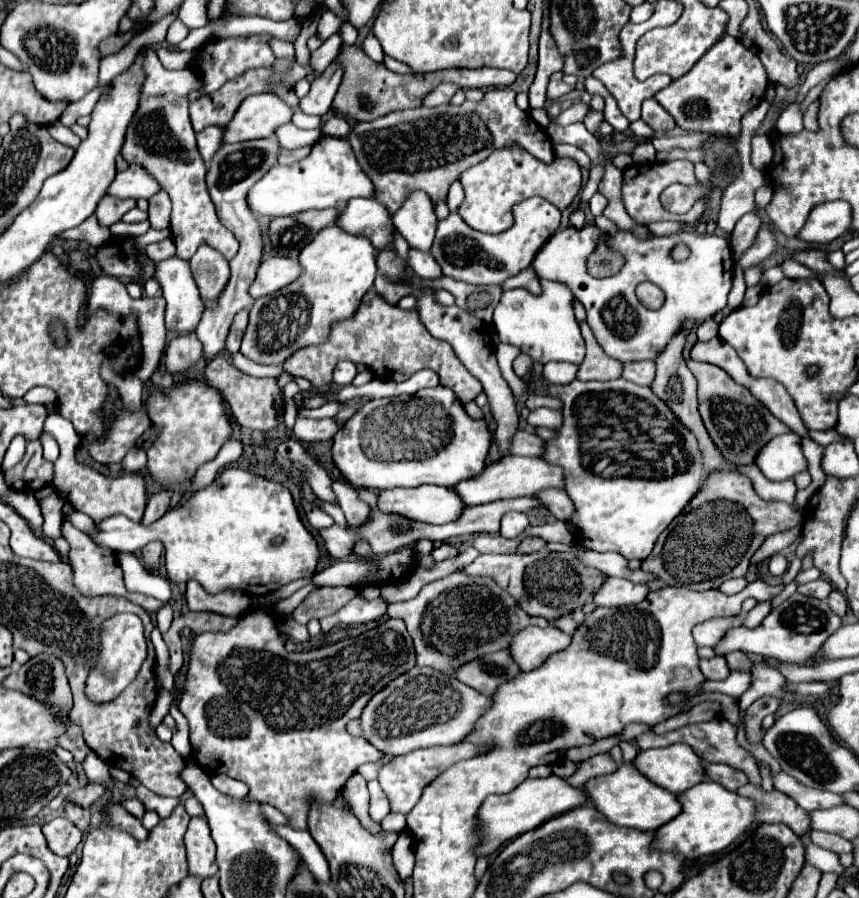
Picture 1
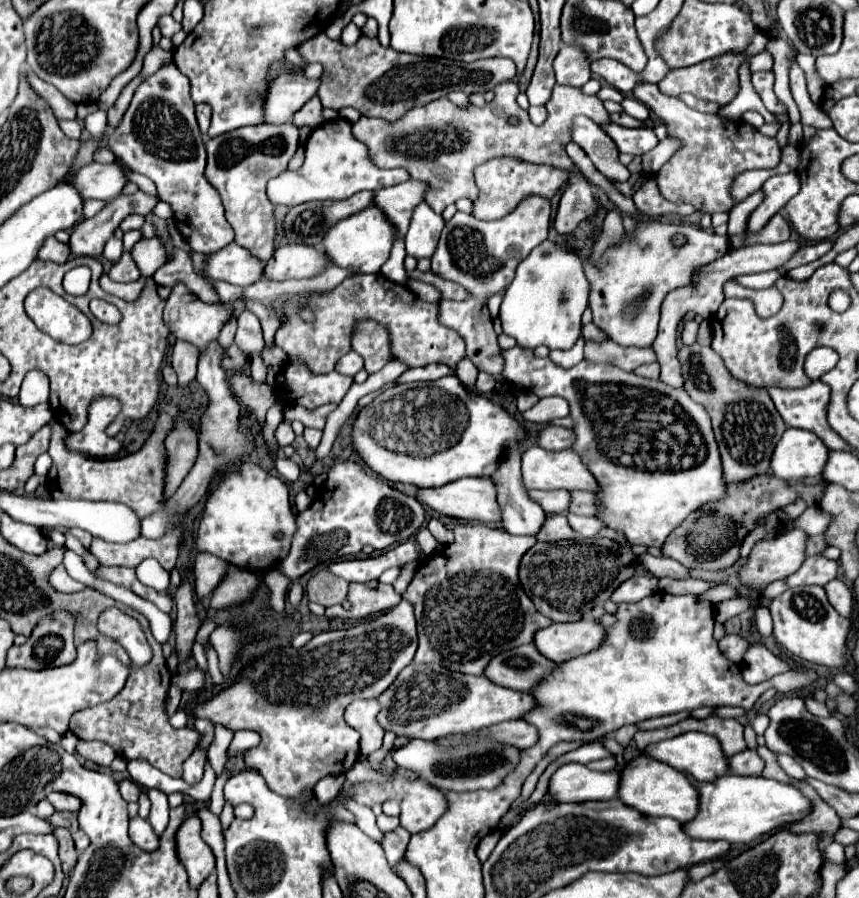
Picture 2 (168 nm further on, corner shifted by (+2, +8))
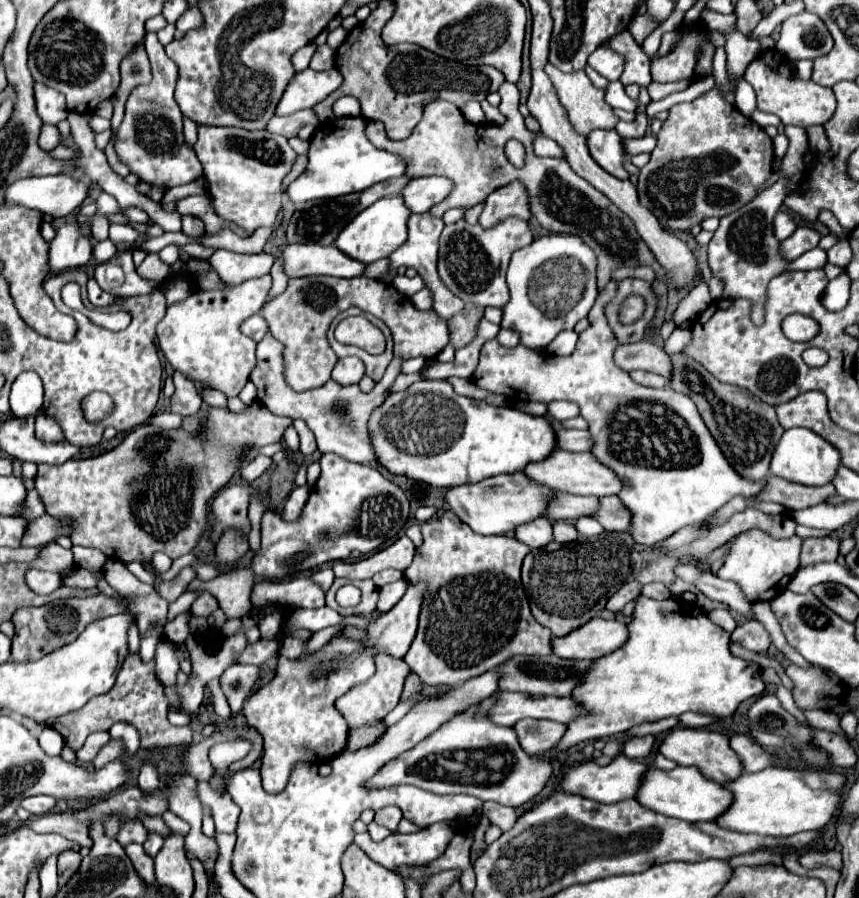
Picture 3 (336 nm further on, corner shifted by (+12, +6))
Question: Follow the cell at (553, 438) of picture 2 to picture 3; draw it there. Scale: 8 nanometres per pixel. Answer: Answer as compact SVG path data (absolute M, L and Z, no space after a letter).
M560 429L556 431L556 447L564 451L588 451L592 447L592 439L588 431Z

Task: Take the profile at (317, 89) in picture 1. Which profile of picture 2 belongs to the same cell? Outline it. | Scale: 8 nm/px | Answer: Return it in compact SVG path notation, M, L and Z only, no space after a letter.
M318 97L316 99L310 99L298 113L294 113L292 123L298 129L302 129L302 127L316 129L318 125L322 125L324 119L322 119L322 103L320 103L320 99Z

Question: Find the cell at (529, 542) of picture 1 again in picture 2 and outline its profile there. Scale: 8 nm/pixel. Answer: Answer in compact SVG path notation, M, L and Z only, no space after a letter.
M550 515L546 519L546 527L538 533L538 541L560 541L560 539L572 539L574 531L568 525L566 515Z

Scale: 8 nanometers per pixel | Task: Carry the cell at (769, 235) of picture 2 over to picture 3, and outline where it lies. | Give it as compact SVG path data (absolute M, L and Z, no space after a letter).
M776 213L774 217L774 233L776 233L776 239L778 241L784 241L786 237L790 237L796 229L796 221L788 215L788 213Z

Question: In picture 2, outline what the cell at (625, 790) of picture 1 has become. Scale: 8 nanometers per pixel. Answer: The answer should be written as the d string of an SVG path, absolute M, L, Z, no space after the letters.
M640 755L622 767L618 797L622 799L622 803L642 811L644 815L672 817L672 819L678 819L680 823L688 823L690 819L694 819L694 815L698 813L698 807L700 807L700 793L690 783L690 779L684 773L680 773L678 769L674 769L650 755Z

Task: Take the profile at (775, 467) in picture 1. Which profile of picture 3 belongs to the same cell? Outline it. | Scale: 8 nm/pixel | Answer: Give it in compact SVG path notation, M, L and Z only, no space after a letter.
M788 429L784 431L782 439L778 441L772 461L770 461L770 471L786 481L796 481L802 485L826 485L832 481L836 469L840 467L840 453L824 441L820 435L808 431L808 429Z

